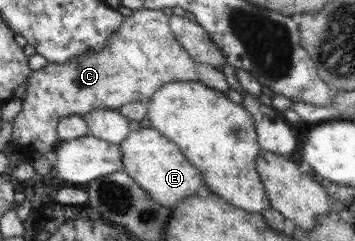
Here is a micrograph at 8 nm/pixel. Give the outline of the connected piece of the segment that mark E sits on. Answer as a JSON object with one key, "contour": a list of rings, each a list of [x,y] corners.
{"contour":[[[140,127],[130,130],[127,137],[118,143],[121,152],[122,169],[148,197],[160,203],[163,207],[172,208],[182,199],[196,195],[197,189],[204,185],[204,181],[180,149],[156,129]]]}

